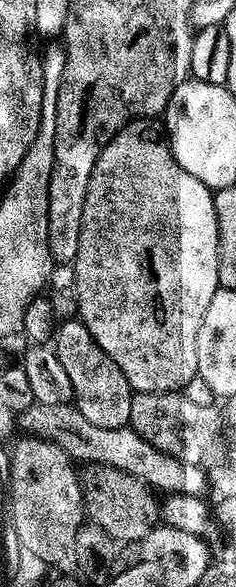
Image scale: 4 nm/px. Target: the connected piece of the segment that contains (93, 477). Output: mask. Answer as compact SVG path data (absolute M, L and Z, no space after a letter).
M88 465L82 471L81 485L84 515L90 522L97 524L97 528L105 528L105 532L109 532L116 543L126 544L141 540L160 525L160 499L156 491L146 486L137 476L129 476L129 472L121 472L117 468Z

